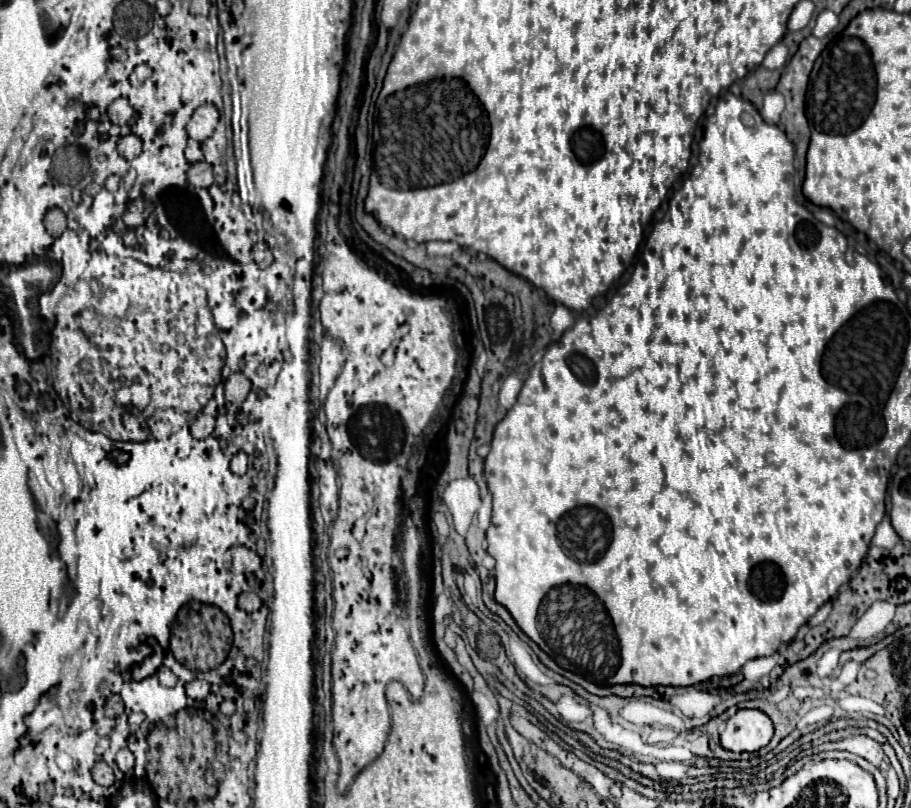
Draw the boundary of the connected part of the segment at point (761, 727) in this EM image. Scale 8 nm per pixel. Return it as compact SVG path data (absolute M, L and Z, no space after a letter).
M738 710L720 732L720 744L724 750L742 754L758 752L772 740L774 728L770 718L760 710Z

